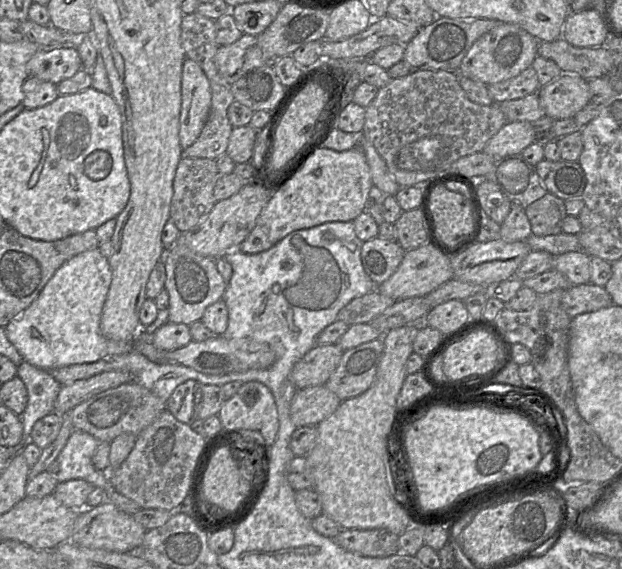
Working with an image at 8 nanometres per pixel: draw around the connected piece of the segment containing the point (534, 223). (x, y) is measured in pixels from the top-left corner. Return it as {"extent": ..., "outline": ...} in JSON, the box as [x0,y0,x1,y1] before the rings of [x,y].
{"extent":[525,193,567,236],"outline":[[[546,193],[525,208],[531,226],[531,232],[536,236],[555,235],[562,232],[562,222],[567,216],[565,201],[552,193]]]}

